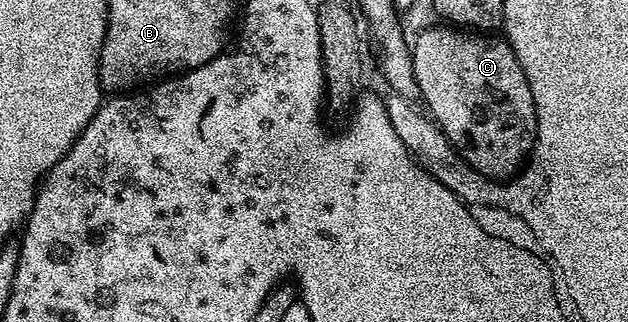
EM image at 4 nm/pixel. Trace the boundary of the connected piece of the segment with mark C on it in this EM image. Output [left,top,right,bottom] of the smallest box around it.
[411,25,535,180]

